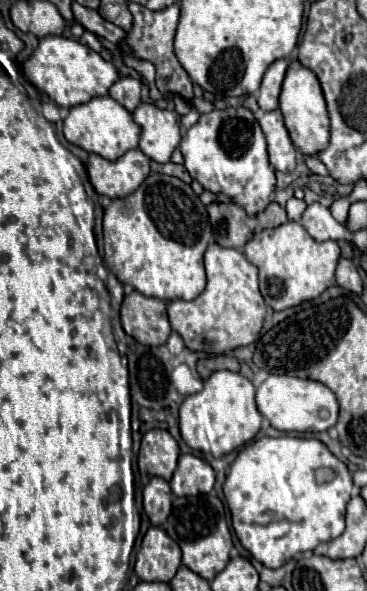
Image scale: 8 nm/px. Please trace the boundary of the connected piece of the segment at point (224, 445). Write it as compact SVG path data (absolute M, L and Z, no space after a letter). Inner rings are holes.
M215 370L203 382L203 390L187 396L179 408L179 428L181 438L193 450L201 454L213 454L221 458L223 454L247 444L261 428L261 414L255 404L255 386L231 370Z

